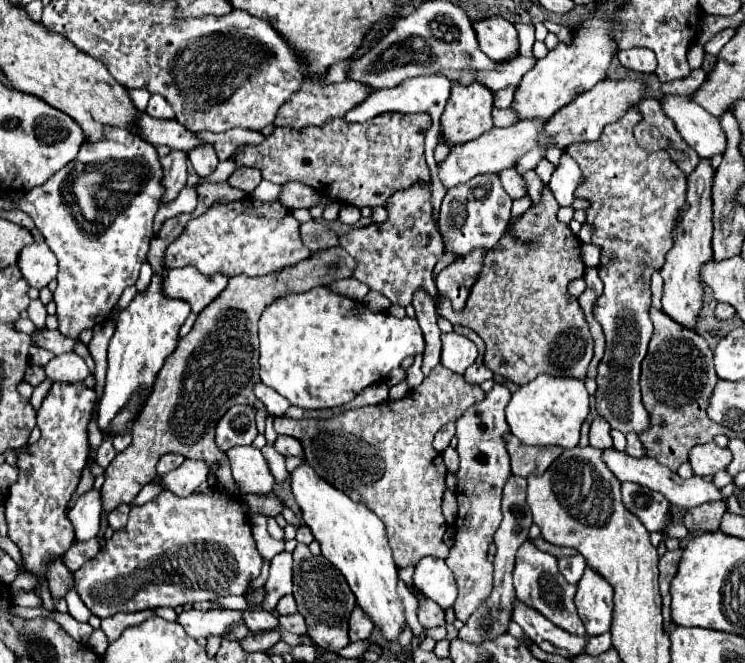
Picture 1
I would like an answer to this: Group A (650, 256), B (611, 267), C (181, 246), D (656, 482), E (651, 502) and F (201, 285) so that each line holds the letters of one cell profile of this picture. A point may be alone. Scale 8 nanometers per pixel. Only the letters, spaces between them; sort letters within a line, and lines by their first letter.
A B
C
D
E
F

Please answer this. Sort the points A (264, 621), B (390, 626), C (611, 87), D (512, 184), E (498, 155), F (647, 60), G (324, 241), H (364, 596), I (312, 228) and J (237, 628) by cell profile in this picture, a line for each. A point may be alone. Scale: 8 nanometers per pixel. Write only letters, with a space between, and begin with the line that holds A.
A
B H
C
D
E
F
G I
J

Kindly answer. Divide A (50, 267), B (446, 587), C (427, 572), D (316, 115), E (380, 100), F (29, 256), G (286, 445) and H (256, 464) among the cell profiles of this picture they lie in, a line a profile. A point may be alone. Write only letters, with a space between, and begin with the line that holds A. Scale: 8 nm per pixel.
A F
B C
D
E
G
H

